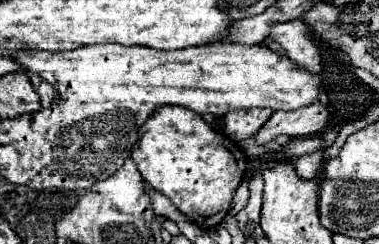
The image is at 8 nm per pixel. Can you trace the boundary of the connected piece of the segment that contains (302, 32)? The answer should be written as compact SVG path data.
M284 22L272 28L272 38L286 50L286 56L308 70L310 74L320 74L320 50L308 34L304 22Z

